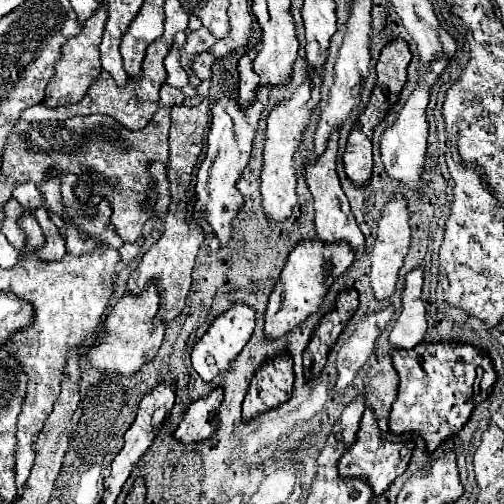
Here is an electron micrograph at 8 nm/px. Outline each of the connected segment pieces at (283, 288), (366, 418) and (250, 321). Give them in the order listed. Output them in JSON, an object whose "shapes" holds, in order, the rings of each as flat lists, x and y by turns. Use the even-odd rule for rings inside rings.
{"shapes":[[[320,240,300,242,292,254,288,256,288,264,284,266,278,284,274,286,268,308,264,314,264,336,268,340,278,340,292,330,302,328,308,316,320,310,322,300,328,292,328,282,334,282,340,274,346,272,346,266,352,264,352,250,348,244,322,244]],[[366,408,362,420,360,420,360,430,358,430,358,436,356,436,356,442,348,448,348,452,344,452,342,460,338,462,338,470,340,470,340,476,342,478,358,478,358,480,364,480,374,496,382,496,388,486,400,476,404,474,408,462,410,462,410,456,412,456,412,446,408,450,406,444,394,444,394,442,384,442,380,438,380,430,376,426,376,418,372,414,370,408]],[[234,304,230,310,220,314,192,350,192,366,200,374,200,378,204,382,212,382,218,374,228,370,232,360,236,360,236,356,242,352,244,344,250,340,252,330,254,330,254,310,250,306]]]}

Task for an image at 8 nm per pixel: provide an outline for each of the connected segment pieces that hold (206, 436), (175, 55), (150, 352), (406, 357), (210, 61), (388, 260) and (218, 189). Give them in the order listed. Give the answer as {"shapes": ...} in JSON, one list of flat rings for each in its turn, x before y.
{"shapes":[[[212,390,204,400,194,402,184,414,174,436,182,444,198,444,210,440,216,430,216,420,222,404,222,390]],[[178,32,174,36,174,46,172,46,172,50,168,52,168,56,164,60,164,66,166,66,166,72,168,72,164,84,174,86,178,90,188,86,188,70,180,64,180,50,182,50,184,42,186,42,186,32]],[[148,286,140,296,126,294,104,320,104,332,100,334,100,342,94,344,88,352,90,366,100,372,113,371,122,376,136,374,146,362,150,362,156,356,162,344,164,324,154,322,156,312,158,312,156,286]],[[422,342,412,350,396,350,392,358,396,372,400,374,400,388,390,412,390,432,420,436,426,442,426,452,432,454,442,442,460,432,472,416,476,408,474,382,478,376,478,368,484,368,486,376,492,370,492,362,486,352,480,352,466,344,448,342]],[[204,52,200,56,196,56,194,64,192,64,192,72,200,78,200,80,210,80,212,78,212,66,218,62,218,56,214,56,212,52]],[[396,194,382,210,382,218,378,222,378,236,370,252,370,262,372,262,370,280,372,280,372,290,376,300,388,300,394,294,394,288,398,282,398,270,402,268,404,256,408,254,408,244,410,244,408,208,406,208,406,200,400,194]],[[258,88,254,102,246,110,240,110,238,100,234,96,224,96,220,100,216,100,214,108,212,108,212,130,208,134,208,150,206,150,206,158,204,158,204,162,198,170,198,176,196,176,194,218,202,218,202,216,206,218,214,238,220,240,220,246,226,246,232,240,232,220,236,218,238,210,244,206,244,198,238,192,236,182,240,180,244,168,248,166,248,160,250,160,250,154,252,154,252,144,254,144,254,134,256,134,256,128,258,128,258,122,260,122,260,116,262,116,266,104,268,104,268,88]]]}

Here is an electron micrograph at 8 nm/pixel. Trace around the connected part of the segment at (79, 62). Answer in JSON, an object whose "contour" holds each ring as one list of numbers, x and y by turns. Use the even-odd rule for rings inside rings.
{"contour":[[100,2,98,10,84,22,84,30,64,44,62,58,56,64,56,74,54,74,54,78,50,80,50,84,46,88,44,104,48,108,68,106,68,104,74,104,76,100,82,100,84,94,88,92,88,86,92,86,96,76,100,76,102,66,100,66,98,46,100,46,100,40,102,40,102,32,104,32,106,20,108,20,108,4]]}

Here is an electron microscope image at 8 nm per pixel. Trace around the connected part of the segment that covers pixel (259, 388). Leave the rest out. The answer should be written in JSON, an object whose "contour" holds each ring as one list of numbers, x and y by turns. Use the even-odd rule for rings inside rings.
{"contour":[[278,356,262,364,250,382,248,394,242,404,242,420,248,422,280,404,288,402,292,396,294,370,290,356]]}

